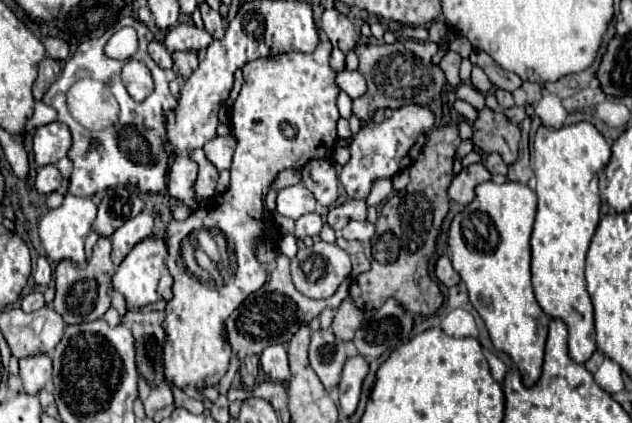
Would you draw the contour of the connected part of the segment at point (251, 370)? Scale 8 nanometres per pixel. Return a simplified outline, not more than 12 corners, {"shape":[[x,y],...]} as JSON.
{"shape":[[279,254],[269,280],[225,322],[251,388],[259,356],[289,342],[301,322],[337,308],[351,280],[331,300],[307,298]]}

